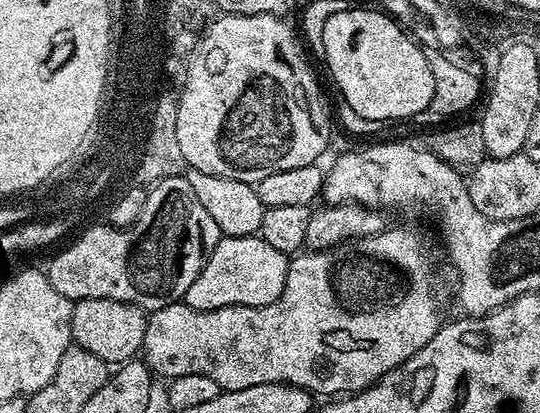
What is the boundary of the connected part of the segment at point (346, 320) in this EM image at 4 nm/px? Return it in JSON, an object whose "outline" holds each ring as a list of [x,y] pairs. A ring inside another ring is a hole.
{"outline":[[[384,229],[376,235],[363,235],[359,239],[353,239],[350,243],[343,243],[339,247],[330,247],[327,251],[308,251],[296,254],[287,265],[287,280],[285,289],[277,302],[264,307],[222,307],[212,311],[198,311],[180,301],[171,303],[168,307],[162,307],[150,312],[147,317],[145,329],[145,341],[141,352],[147,366],[156,376],[166,377],[168,380],[177,377],[185,377],[189,373],[201,373],[201,377],[210,377],[217,381],[220,389],[236,391],[237,389],[249,389],[249,385],[265,385],[266,383],[288,383],[294,387],[303,387],[316,396],[339,397],[344,393],[363,391],[385,377],[393,369],[400,367],[405,361],[413,357],[439,332],[441,318],[439,319],[439,299],[435,296],[435,275],[431,272],[431,263],[423,256],[423,243],[411,231],[391,231]]]}

